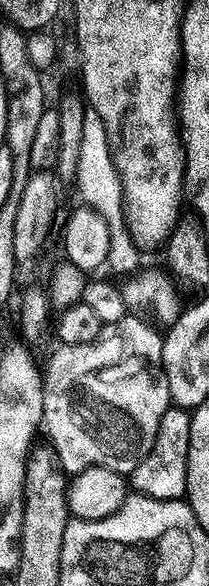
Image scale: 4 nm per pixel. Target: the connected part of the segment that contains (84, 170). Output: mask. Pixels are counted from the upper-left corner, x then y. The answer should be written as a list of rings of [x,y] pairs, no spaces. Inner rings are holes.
[[[92,110],[86,111],[84,116],[82,147],[79,148],[79,164],[76,166],[75,180],[79,184],[80,201],[99,214],[107,222],[108,230],[111,232],[108,267],[123,272],[122,274],[134,273],[140,267],[141,252],[131,240],[130,232],[126,228],[122,184],[114,167],[112,147],[107,140],[105,122]]]

